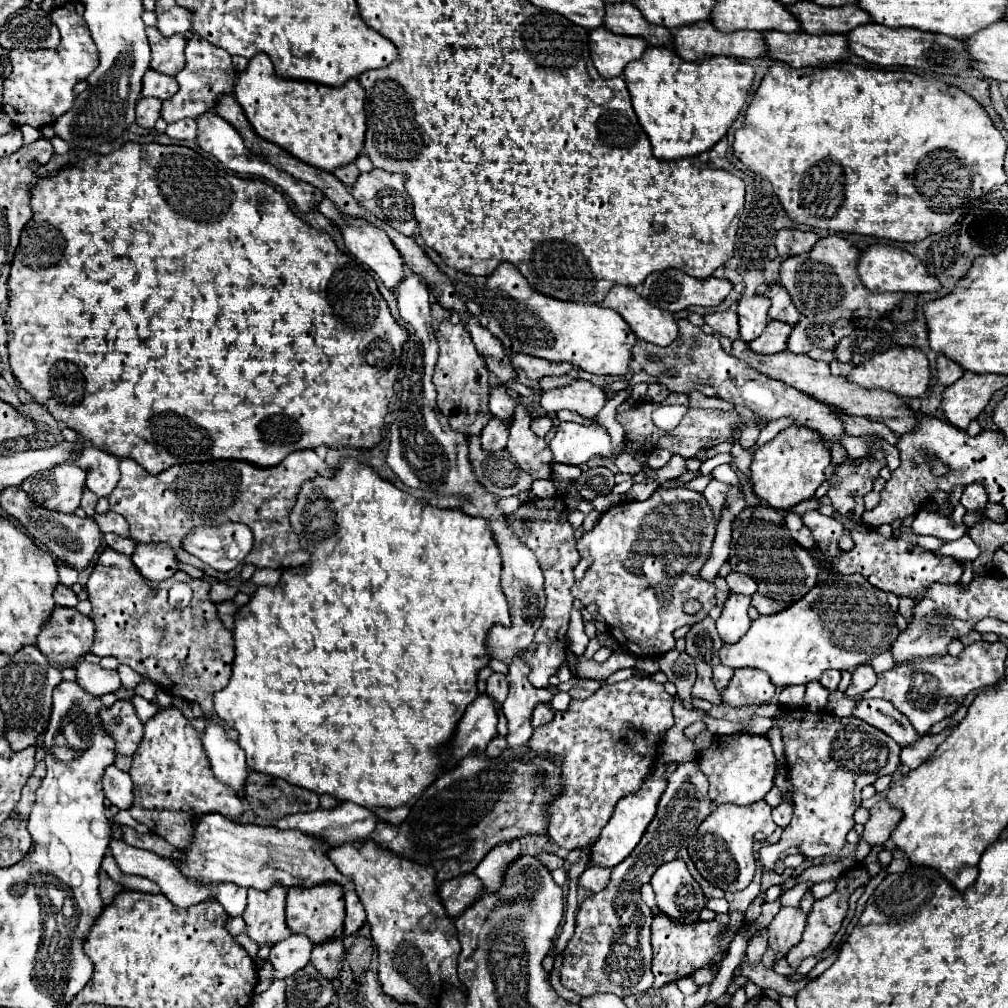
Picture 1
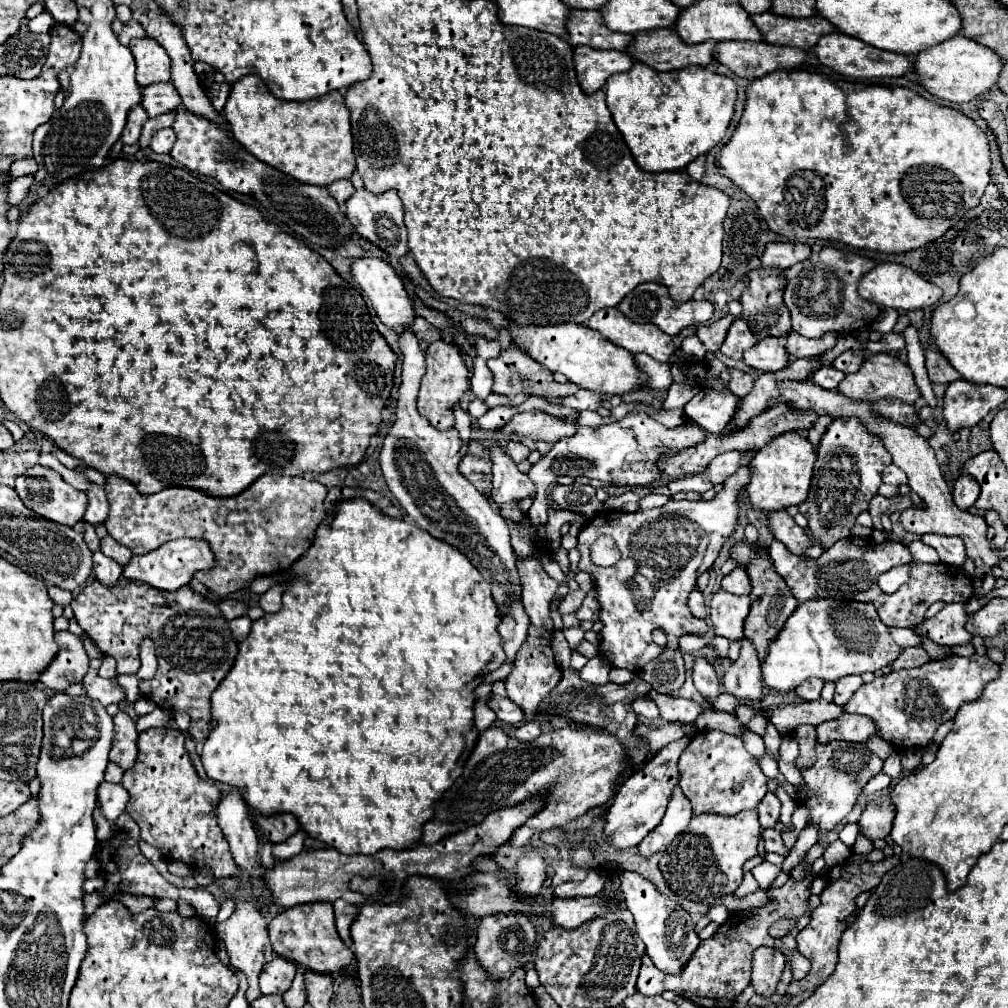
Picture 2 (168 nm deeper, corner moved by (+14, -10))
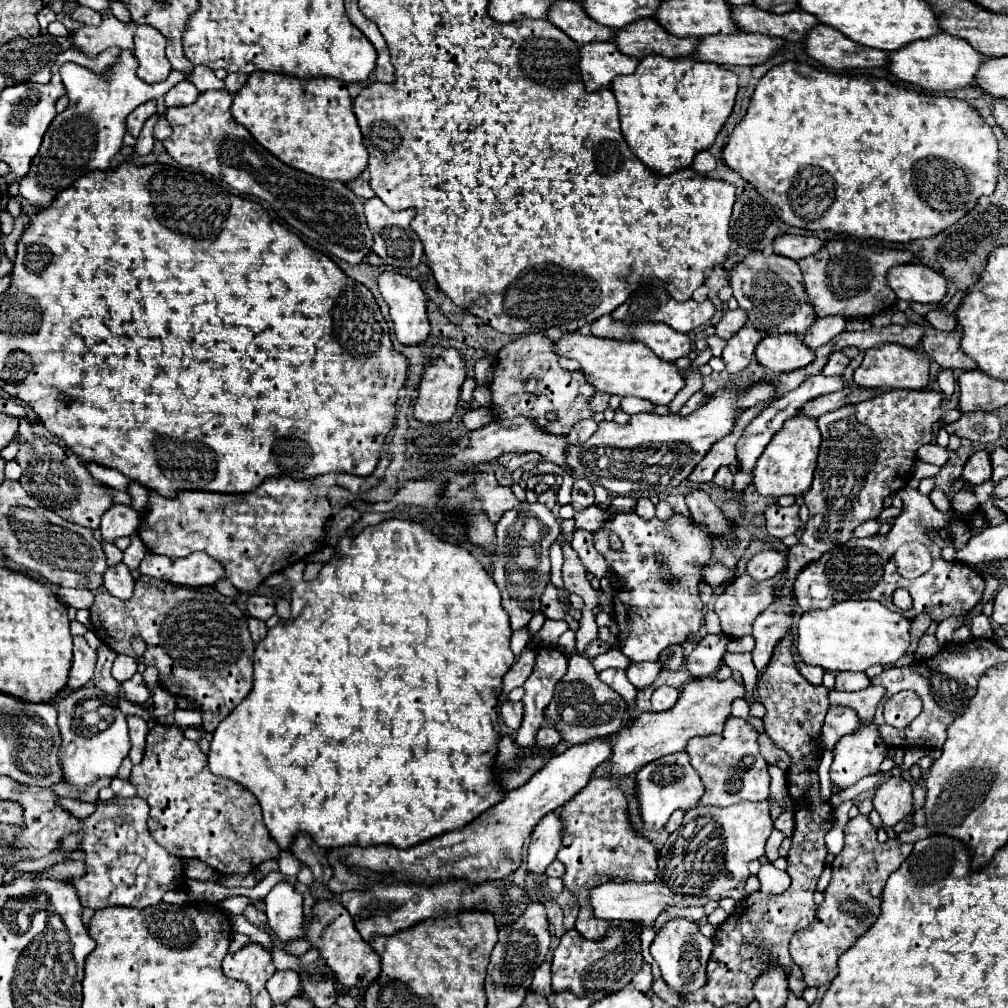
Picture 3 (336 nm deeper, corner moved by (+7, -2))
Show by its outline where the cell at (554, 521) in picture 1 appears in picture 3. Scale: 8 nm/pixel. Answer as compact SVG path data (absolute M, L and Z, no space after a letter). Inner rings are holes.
M539 649L535 669L531 677L525 681L525 717L519 731L515 731L511 737L515 739L517 747L521 749L533 749L535 747L535 731L543 727L545 723L545 709L551 701L555 683L563 679L567 673L567 657L559 653L559 649Z

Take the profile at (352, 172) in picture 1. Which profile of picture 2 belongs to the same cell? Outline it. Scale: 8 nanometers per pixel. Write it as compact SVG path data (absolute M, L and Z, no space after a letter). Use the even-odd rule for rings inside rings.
M342 179L342 181L334 181L332 185L328 185L328 193L340 203L340 207L344 211L344 203L354 193L354 187L352 187L352 183L348 179Z

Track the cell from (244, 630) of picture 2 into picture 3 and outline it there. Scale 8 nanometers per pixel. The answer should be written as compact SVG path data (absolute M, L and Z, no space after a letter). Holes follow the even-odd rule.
M255 617L249 619L249 631L251 631L251 637L253 637L255 643L259 643L259 641L267 635L267 627L265 627L265 623L259 621L259 619L255 619Z

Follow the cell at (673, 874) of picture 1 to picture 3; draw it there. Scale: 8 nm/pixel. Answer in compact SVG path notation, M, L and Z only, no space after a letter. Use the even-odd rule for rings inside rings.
M689 919L669 921L651 945L651 955L661 969L661 977L671 991L679 995L679 1003L685 1003L685 995L701 989L707 983L707 961L713 951L713 941L703 937L697 923Z

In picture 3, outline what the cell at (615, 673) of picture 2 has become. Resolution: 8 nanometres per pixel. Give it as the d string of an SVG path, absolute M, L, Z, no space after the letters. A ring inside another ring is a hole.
M643 661L643 663L631 663L627 669L627 677L637 687L639 691L647 689L649 685L655 683L655 679L661 673L661 663L659 661Z

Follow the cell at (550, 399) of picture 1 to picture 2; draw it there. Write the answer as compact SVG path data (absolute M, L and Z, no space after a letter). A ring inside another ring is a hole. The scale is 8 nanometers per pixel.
M528 411L528 413L518 413L502 427L502 439L508 439L510 433L520 433L520 435L530 435L538 437L546 443L556 443L562 437L570 437L578 429L578 421L568 421L566 417L554 417L544 411Z

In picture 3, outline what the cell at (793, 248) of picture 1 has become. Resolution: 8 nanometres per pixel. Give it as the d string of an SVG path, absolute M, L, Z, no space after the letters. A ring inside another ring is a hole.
M779 235L773 245L777 255L785 255L793 261L815 255L823 247L817 235Z

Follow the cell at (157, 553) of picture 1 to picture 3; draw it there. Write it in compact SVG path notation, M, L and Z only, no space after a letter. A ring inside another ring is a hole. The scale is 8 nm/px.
M147 553L139 565L139 573L185 587L213 587L225 579L225 567L207 553L191 553L185 559Z

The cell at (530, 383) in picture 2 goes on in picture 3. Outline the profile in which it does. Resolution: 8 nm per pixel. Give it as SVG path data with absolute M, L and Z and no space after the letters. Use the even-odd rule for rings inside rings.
M541 333L521 335L517 341L505 345L497 353L497 363L491 381L491 411L495 419L511 419L517 415L529 419L543 419L547 413L559 415L555 425L541 425L549 435L567 435L571 427L583 419L593 417L589 407L595 389L587 383L581 371L567 371L557 363L553 341Z

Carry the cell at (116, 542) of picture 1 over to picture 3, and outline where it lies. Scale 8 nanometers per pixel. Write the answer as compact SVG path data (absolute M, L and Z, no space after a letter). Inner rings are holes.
M119 563L119 565L115 565L115 567L109 567L109 569L105 571L105 583L103 583L103 587L105 587L113 597L119 597L119 599L123 599L123 601L131 599L131 595L133 595L133 585L135 585L135 581L133 581L133 577L131 577L131 571L129 571L123 563Z

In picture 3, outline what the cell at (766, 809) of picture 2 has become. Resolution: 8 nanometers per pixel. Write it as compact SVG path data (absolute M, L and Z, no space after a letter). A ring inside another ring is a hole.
M783 811L777 819L775 819L775 829L779 829L785 837L793 835L793 827L795 827L795 819L791 811Z

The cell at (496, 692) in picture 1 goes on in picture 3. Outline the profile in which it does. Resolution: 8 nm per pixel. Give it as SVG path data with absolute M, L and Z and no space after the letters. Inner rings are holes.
M507 701L501 705L501 719L503 723L517 731L521 727L521 721L523 721L523 705L521 703L513 703L513 701Z

